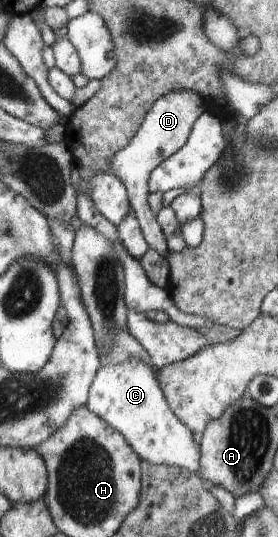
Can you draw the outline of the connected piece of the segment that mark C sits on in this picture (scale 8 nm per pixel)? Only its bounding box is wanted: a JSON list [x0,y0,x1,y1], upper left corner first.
[87,358,201,475]

